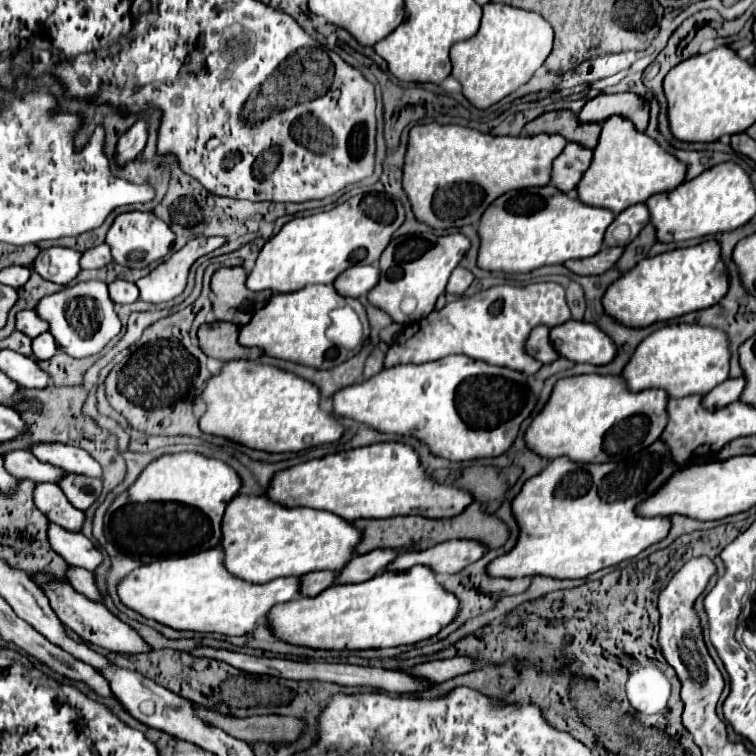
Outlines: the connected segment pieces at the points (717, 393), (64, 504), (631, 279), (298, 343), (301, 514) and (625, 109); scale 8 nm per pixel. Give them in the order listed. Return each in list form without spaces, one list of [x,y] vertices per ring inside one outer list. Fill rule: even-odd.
[[[742,377],[740,379],[726,379],[702,397],[702,405],[706,409],[718,409],[718,407],[724,407],[728,403],[734,403],[734,401],[738,401],[742,389],[744,389]]]
[[[36,483],[34,505],[48,517],[48,521],[66,527],[68,531],[80,531],[84,513],[70,507],[70,501],[62,495],[62,489],[56,483]]]
[[[704,241],[696,247],[674,249],[656,257],[642,259],[614,283],[602,297],[606,315],[618,319],[624,327],[646,327],[656,321],[668,321],[692,311],[706,309],[728,291],[726,267],[720,261],[720,245]]]
[[[306,285],[304,289],[294,293],[276,293],[260,311],[254,313],[246,327],[240,327],[238,343],[246,347],[258,347],[268,357],[286,359],[314,369],[332,369],[346,361],[346,353],[330,347],[330,341],[326,339],[324,331],[328,327],[326,323],[330,323],[328,313],[344,305],[356,309],[360,317],[364,317],[364,329],[368,329],[368,319],[360,301],[338,295],[332,285]]]
[[[238,495],[226,505],[218,549],[224,551],[224,567],[234,577],[248,583],[268,583],[278,577],[300,577],[310,571],[338,571],[356,555],[354,547],[360,539],[362,535],[334,513],[306,507],[286,509],[264,495]]]
[[[634,93],[598,95],[590,99],[578,113],[580,123],[602,123],[612,115],[626,117],[634,123],[636,131],[646,131],[648,127],[648,105]]]

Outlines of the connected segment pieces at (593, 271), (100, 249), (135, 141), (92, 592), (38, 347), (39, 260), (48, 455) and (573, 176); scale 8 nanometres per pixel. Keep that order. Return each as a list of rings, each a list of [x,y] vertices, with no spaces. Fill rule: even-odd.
[[[602,247],[596,255],[586,257],[586,259],[574,259],[574,261],[566,261],[564,267],[568,267],[572,273],[576,275],[598,275],[608,271],[618,257],[622,255],[620,247]]]
[[[104,243],[98,245],[98,247],[92,247],[88,251],[82,253],[82,259],[80,259],[80,267],[82,269],[98,269],[98,267],[104,267],[106,263],[110,263],[110,247],[106,247]]]
[[[136,121],[116,143],[116,163],[118,167],[124,167],[128,161],[136,159],[136,155],[146,145],[146,121]]]
[[[68,565],[66,577],[68,577],[68,583],[70,583],[78,593],[86,595],[86,597],[92,599],[92,601],[100,601],[100,591],[98,591],[98,587],[94,585],[94,577],[92,577],[92,573],[90,573],[88,569]]]
[[[40,333],[38,337],[32,339],[32,353],[36,359],[44,361],[44,359],[50,359],[54,353],[56,353],[56,343],[54,343],[54,337],[50,333]]]
[[[48,247],[48,249],[42,249],[42,253],[34,259],[32,269],[40,277],[44,277],[44,279],[48,279],[52,283],[66,285],[80,271],[78,259],[80,259],[80,253],[74,251],[74,249],[68,249],[68,247]]]
[[[34,443],[30,449],[42,463],[50,463],[68,473],[86,473],[90,477],[102,477],[98,461],[80,447],[66,443]]]
[[[568,143],[562,149],[562,155],[558,155],[552,163],[550,183],[566,195],[572,195],[578,179],[582,179],[582,171],[586,171],[586,167],[590,165],[590,155],[590,149],[578,147],[578,143]]]

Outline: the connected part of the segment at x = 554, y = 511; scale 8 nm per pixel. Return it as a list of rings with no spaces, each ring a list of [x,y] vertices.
[[[662,441],[652,443],[646,447],[640,455],[628,459],[628,461],[618,461],[618,463],[602,463],[602,465],[580,465],[572,463],[570,459],[558,457],[548,463],[548,467],[530,477],[520,493],[512,499],[512,515],[518,523],[518,541],[514,549],[508,553],[492,559],[486,565],[486,575],[490,577],[534,577],[534,575],[544,575],[544,577],[554,577],[554,579],[582,579],[588,577],[604,567],[612,567],[624,559],[636,557],[640,551],[650,547],[652,543],[658,543],[660,539],[666,537],[670,529],[670,521],[666,517],[638,517],[634,513],[634,507],[658,491],[666,479],[680,467],[670,461],[670,451]]]

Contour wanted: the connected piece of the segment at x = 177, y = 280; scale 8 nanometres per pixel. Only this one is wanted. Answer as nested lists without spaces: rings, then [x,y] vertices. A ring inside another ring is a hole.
[[[196,237],[190,239],[180,251],[172,253],[170,259],[160,263],[156,269],[150,271],[150,275],[136,281],[140,289],[140,299],[148,303],[164,303],[178,297],[188,279],[190,265],[210,251],[222,247],[228,239],[226,237]]]

